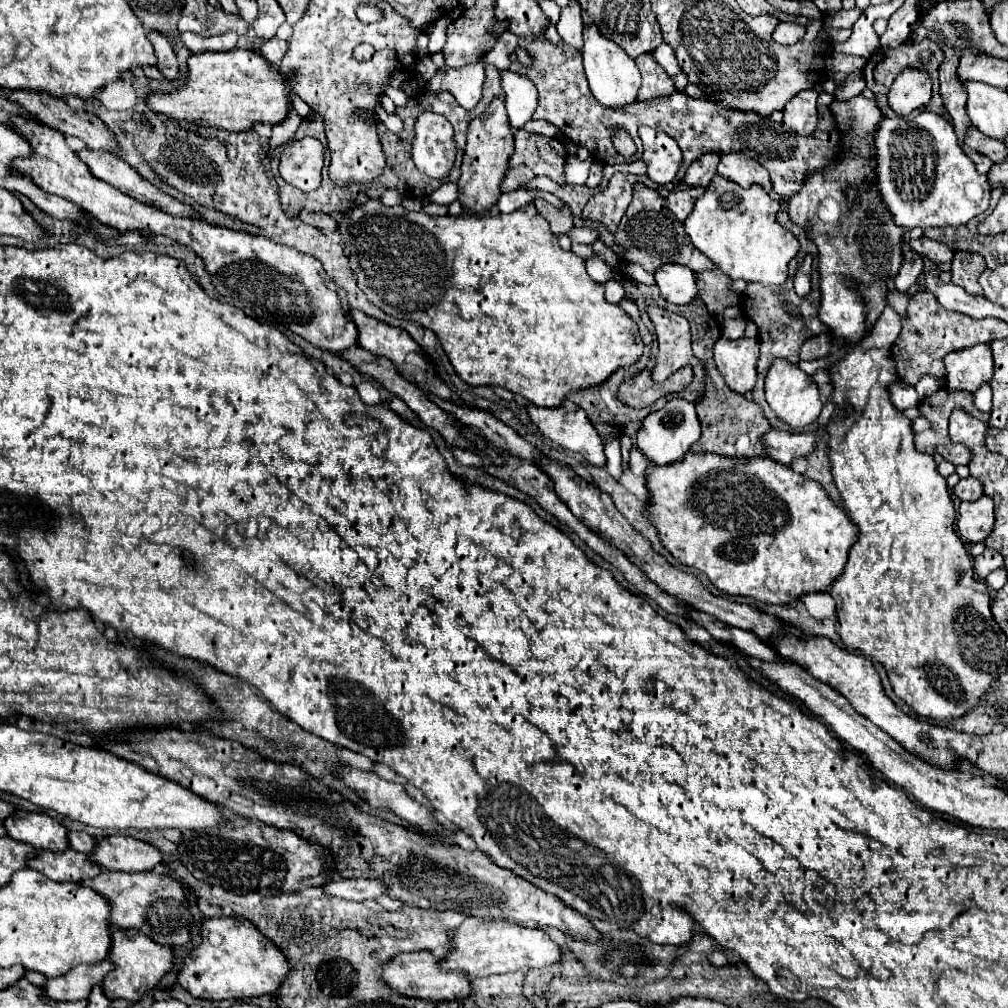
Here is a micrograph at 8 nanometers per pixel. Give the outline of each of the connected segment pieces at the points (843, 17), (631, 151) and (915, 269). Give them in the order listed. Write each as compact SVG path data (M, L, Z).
M851 8L851 10L839 10L835 14L829 14L825 18L825 26L827 28L851 28L859 16L863 14L861 8Z
M621 128L613 130L613 146L615 146L615 150L617 150L621 156L625 156L627 160L635 156L636 146L631 136Z
M915 258L913 262L905 262L895 278L895 286L899 292L905 292L911 284L915 284L915 280L919 278L919 274L923 272L923 258Z

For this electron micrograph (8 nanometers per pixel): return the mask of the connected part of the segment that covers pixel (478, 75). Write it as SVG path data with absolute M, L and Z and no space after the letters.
M481 62L458 69L443 66L437 70L435 78L423 84L423 88L433 92L449 90L462 107L471 110L481 100L483 80L485 80L485 70Z

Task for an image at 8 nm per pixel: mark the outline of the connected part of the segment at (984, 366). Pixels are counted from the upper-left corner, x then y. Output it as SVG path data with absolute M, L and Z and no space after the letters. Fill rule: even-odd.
M977 344L969 350L955 350L945 356L945 382L951 390L975 392L993 376L993 354L989 344Z

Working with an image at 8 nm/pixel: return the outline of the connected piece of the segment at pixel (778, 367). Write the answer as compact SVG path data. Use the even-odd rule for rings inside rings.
M775 360L773 366L769 368L765 378L765 400L771 406L771 410L777 414L777 418L795 428L813 424L823 408L819 388L813 382L813 378L805 374L797 364L791 364L787 360Z

